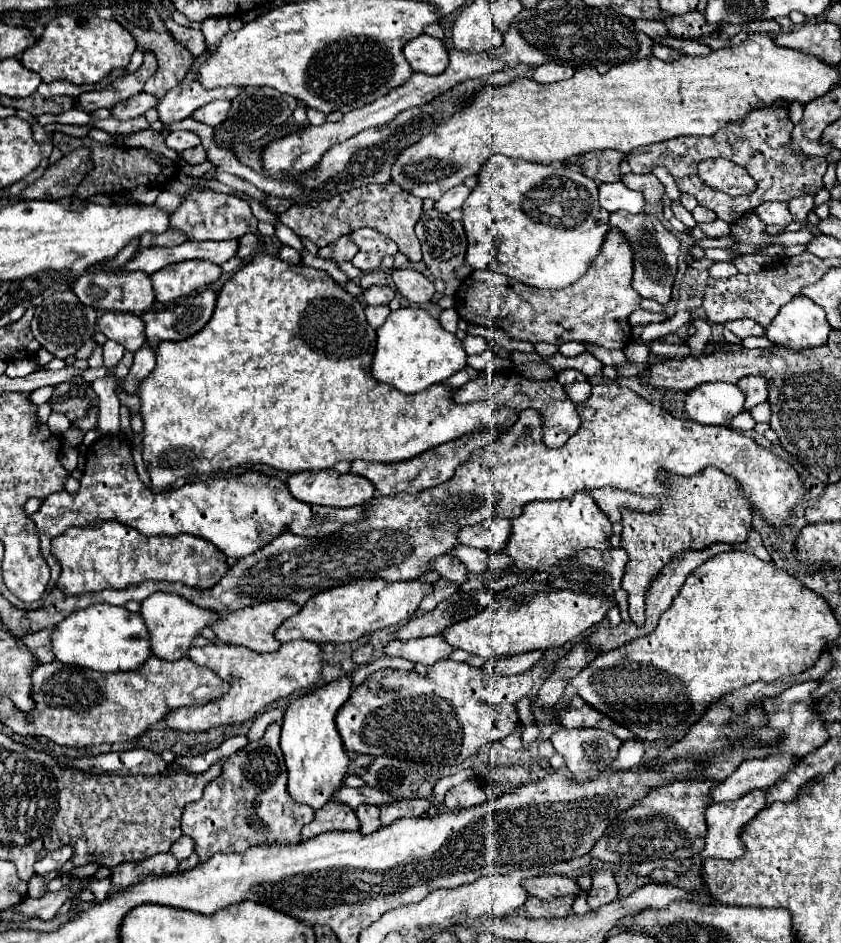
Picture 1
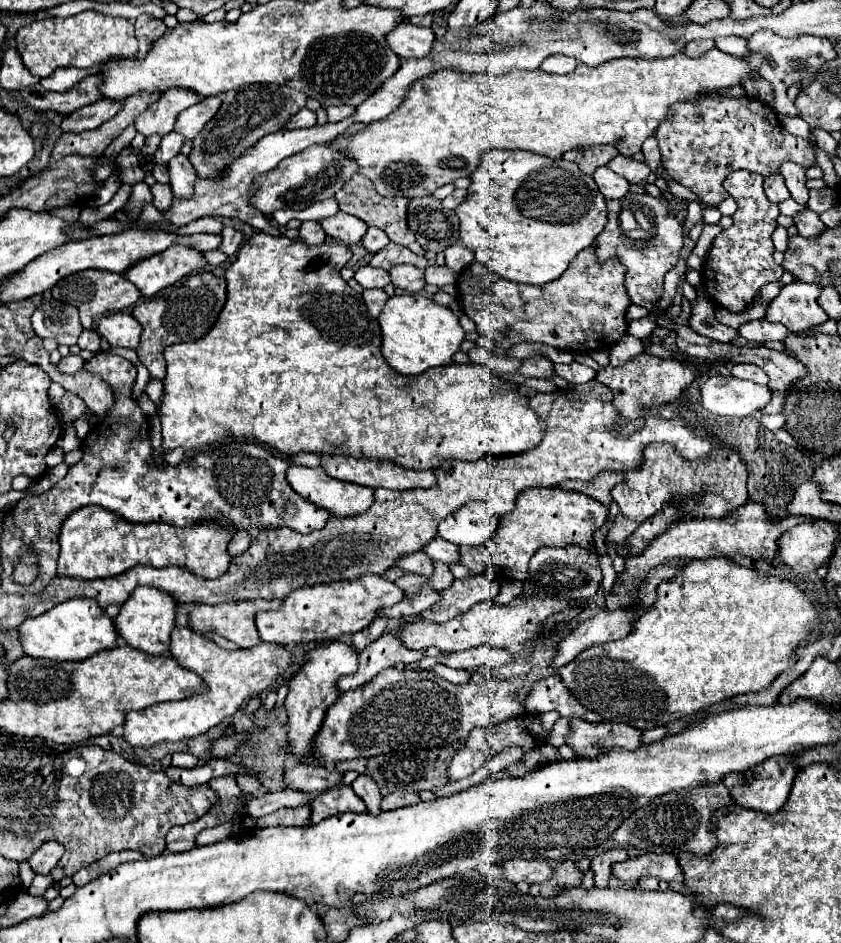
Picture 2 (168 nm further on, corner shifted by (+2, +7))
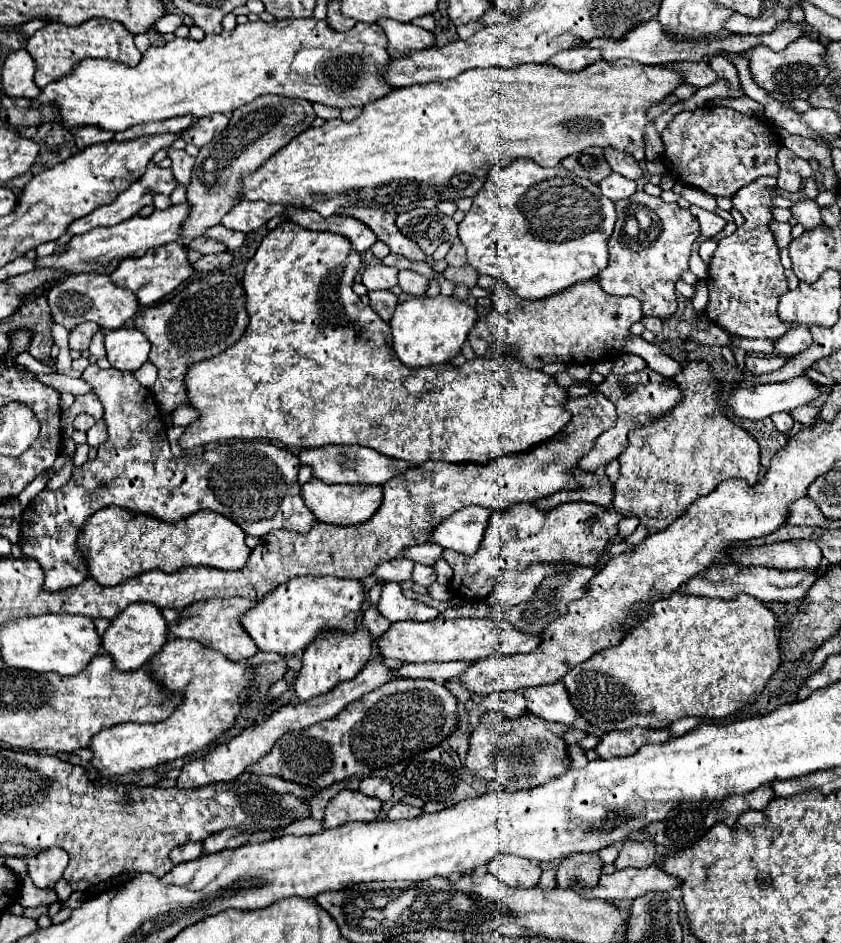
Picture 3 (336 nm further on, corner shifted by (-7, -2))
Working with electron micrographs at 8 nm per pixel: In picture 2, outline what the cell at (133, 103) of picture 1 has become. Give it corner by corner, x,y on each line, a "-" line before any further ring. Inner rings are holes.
102,98
94,104
84,106
84,108
72,112
70,116
66,116
62,120
60,128
62,128
62,132
84,132
84,130
98,128
106,120
114,118
122,106
124,106
122,102
108,102
106,98

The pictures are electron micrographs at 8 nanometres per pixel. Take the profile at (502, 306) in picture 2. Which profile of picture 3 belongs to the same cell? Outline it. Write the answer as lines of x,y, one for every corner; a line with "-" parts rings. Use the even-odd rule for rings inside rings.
481,275
477,285
489,289
493,299
489,315
481,317
467,335
467,341
471,343
477,355
485,355
485,351
489,351
489,347
499,341
511,347
511,351
527,367
541,369
547,363
573,365
573,363
605,361
629,351
643,357
653,371
669,379
681,371
681,365
675,359
661,353
659,347
647,343
641,337
629,335
629,327
643,317
641,303
633,297
607,295
597,279
587,283
577,283
569,291
563,291
561,295
553,295
541,301
521,299
505,283
489,275

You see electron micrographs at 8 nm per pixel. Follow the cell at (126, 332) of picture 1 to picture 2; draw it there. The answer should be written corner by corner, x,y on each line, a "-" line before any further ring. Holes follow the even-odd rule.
112,312
102,316
96,328
112,346
124,348
136,348
142,334
142,326
126,312

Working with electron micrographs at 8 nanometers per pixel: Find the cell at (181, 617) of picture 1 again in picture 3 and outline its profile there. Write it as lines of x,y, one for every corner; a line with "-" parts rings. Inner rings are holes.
133,603
117,619
111,621
109,629
101,637
101,647
109,657
113,659
115,667
121,671
133,671
147,665
147,661
153,659
153,655
163,647
161,643
167,641
167,623
159,611
159,607
153,607
149,603

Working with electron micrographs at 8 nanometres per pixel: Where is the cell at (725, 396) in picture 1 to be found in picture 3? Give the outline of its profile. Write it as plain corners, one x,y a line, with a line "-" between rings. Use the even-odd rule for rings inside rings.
799,375
783,383
737,389
729,399
729,407
733,409
735,417
761,421
773,413
793,411
795,407
807,405
819,395
819,385
811,377

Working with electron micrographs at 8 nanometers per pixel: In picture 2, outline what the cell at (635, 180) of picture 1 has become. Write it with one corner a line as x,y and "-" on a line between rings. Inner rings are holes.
618,154
608,166
616,174
624,176
630,184
644,184
646,178
650,176
650,168
646,166
646,162
640,162
640,160
634,160
634,158
626,158
622,154

